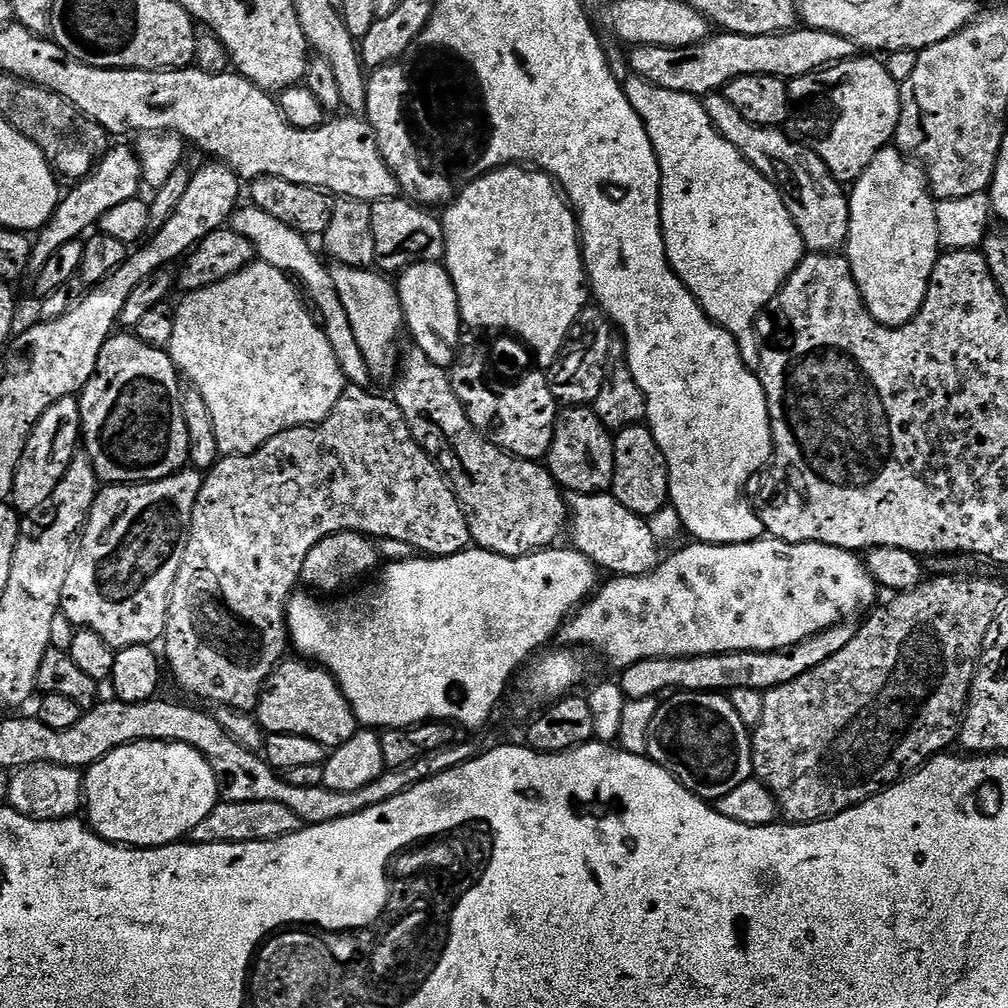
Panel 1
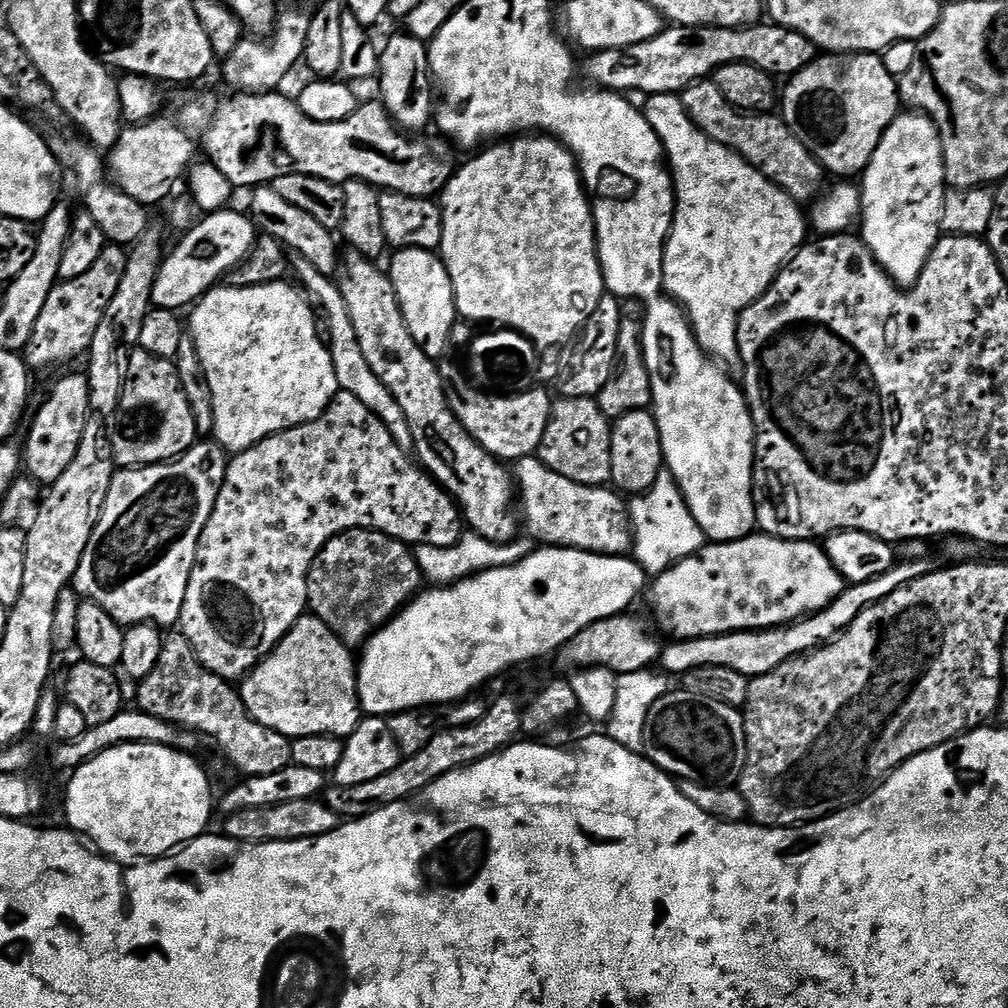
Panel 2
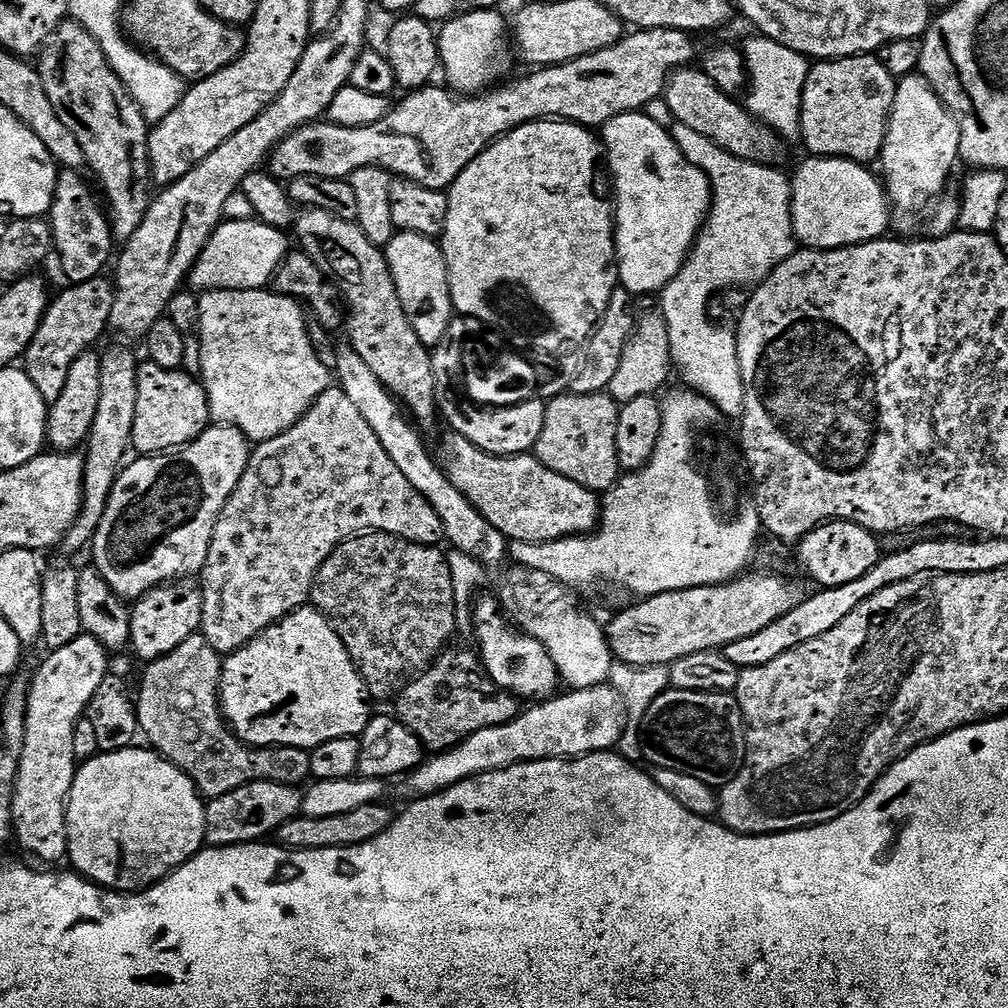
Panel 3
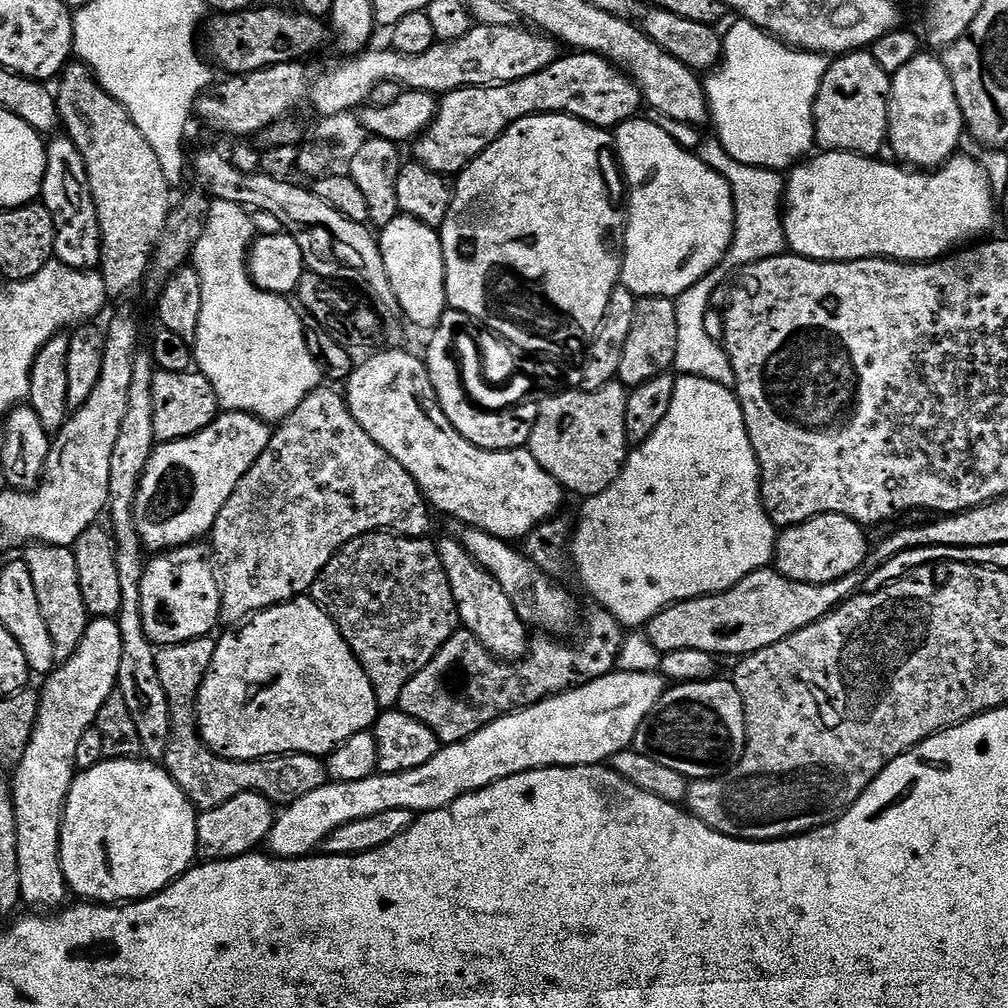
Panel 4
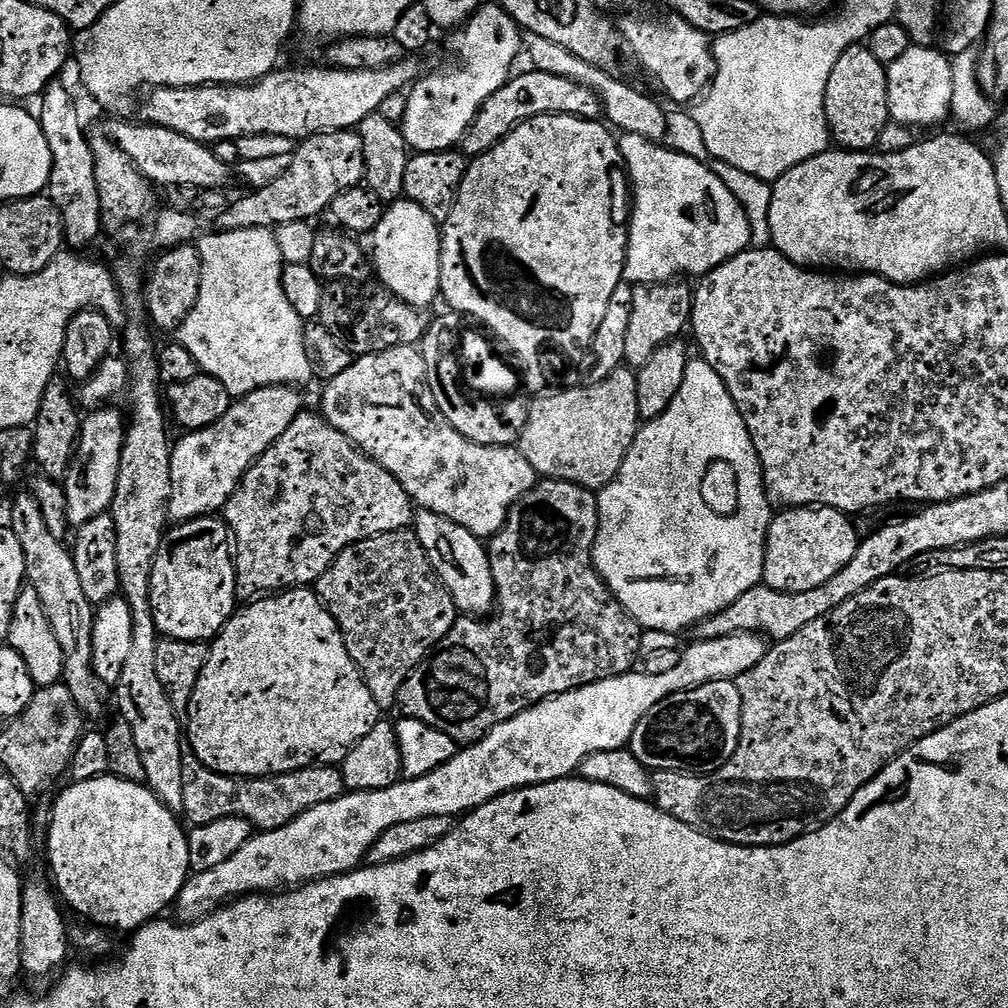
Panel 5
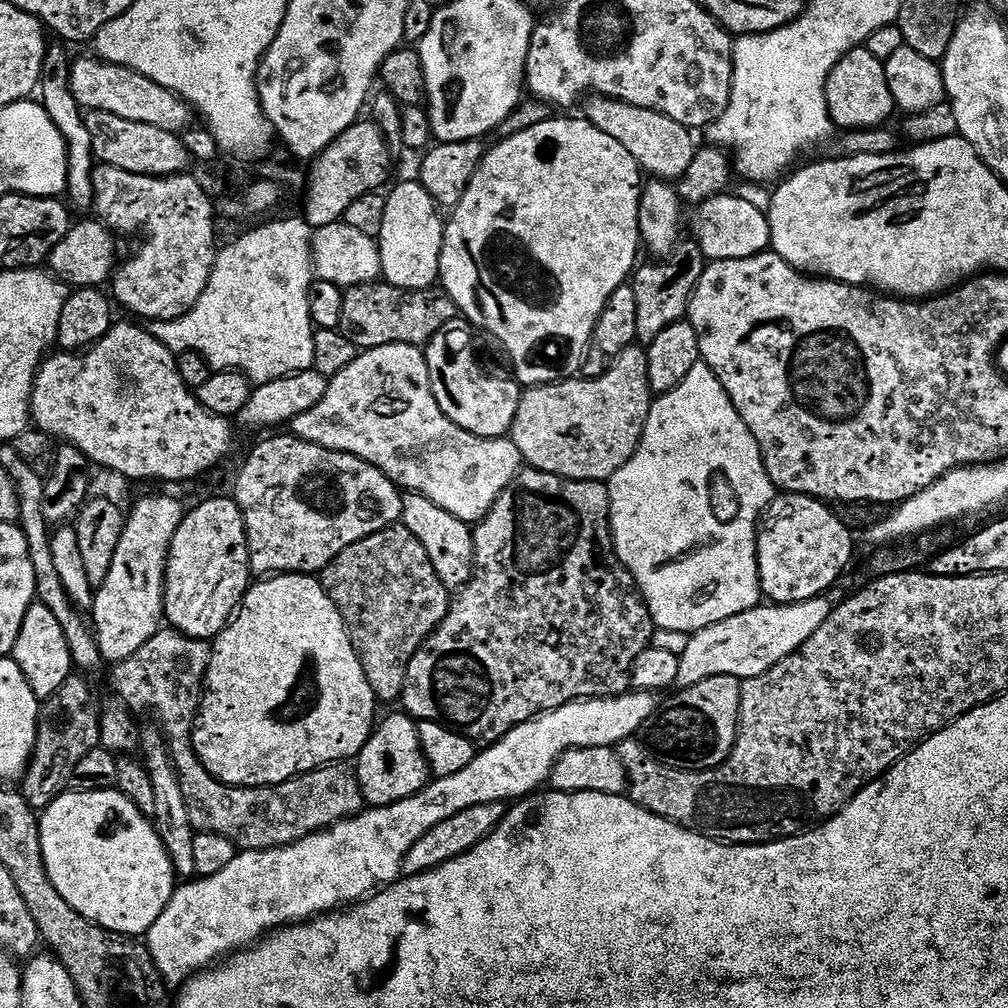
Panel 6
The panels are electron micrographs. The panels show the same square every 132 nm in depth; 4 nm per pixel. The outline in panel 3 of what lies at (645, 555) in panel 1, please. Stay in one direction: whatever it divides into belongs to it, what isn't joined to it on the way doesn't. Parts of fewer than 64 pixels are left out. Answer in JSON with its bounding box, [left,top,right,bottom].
[442,434,601,544]

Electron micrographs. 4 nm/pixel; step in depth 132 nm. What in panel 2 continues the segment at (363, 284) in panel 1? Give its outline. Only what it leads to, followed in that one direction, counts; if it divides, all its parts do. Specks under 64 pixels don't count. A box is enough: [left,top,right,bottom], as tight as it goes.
[250,186,342,278]

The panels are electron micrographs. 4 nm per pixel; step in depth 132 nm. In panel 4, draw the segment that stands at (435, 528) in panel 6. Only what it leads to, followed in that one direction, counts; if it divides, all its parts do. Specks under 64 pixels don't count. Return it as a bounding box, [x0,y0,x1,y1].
[438,538,530,662]

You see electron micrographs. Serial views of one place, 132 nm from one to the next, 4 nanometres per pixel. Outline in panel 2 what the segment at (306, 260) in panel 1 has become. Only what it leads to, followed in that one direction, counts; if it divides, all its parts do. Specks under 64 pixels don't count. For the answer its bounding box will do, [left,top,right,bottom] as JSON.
[290,254,412,450]

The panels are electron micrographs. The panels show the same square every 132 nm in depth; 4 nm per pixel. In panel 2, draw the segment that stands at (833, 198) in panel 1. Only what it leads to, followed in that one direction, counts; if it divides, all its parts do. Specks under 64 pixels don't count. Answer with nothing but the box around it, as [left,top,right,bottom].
[682,78,826,202]

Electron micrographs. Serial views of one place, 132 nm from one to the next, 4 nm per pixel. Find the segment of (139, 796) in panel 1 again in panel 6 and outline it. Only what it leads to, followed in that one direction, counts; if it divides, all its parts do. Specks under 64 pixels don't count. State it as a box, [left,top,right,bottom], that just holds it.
[38,788,178,938]

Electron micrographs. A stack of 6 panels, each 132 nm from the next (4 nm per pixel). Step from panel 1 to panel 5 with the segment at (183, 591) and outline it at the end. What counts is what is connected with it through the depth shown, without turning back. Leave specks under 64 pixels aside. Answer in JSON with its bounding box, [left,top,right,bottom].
[222,410,414,598]

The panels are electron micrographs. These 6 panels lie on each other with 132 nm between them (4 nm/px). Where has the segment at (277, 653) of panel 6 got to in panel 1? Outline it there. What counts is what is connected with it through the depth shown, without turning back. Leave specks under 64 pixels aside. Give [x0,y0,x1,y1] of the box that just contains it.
[254,658,358,750]

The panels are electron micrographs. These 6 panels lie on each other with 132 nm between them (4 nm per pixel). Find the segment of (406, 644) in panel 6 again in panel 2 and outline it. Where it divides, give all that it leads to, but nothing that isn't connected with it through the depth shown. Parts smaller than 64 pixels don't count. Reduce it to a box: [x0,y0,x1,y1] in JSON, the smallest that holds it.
[308,528,424,650]

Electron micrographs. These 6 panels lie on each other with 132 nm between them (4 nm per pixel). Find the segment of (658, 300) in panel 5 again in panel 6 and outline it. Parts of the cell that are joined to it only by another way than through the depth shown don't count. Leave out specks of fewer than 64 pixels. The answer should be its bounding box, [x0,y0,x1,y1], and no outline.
[630,242,706,346]

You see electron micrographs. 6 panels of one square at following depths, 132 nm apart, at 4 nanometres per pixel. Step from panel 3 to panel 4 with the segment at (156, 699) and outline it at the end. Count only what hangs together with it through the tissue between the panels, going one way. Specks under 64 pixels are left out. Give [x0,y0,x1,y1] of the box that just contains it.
[156,636,330,812]

